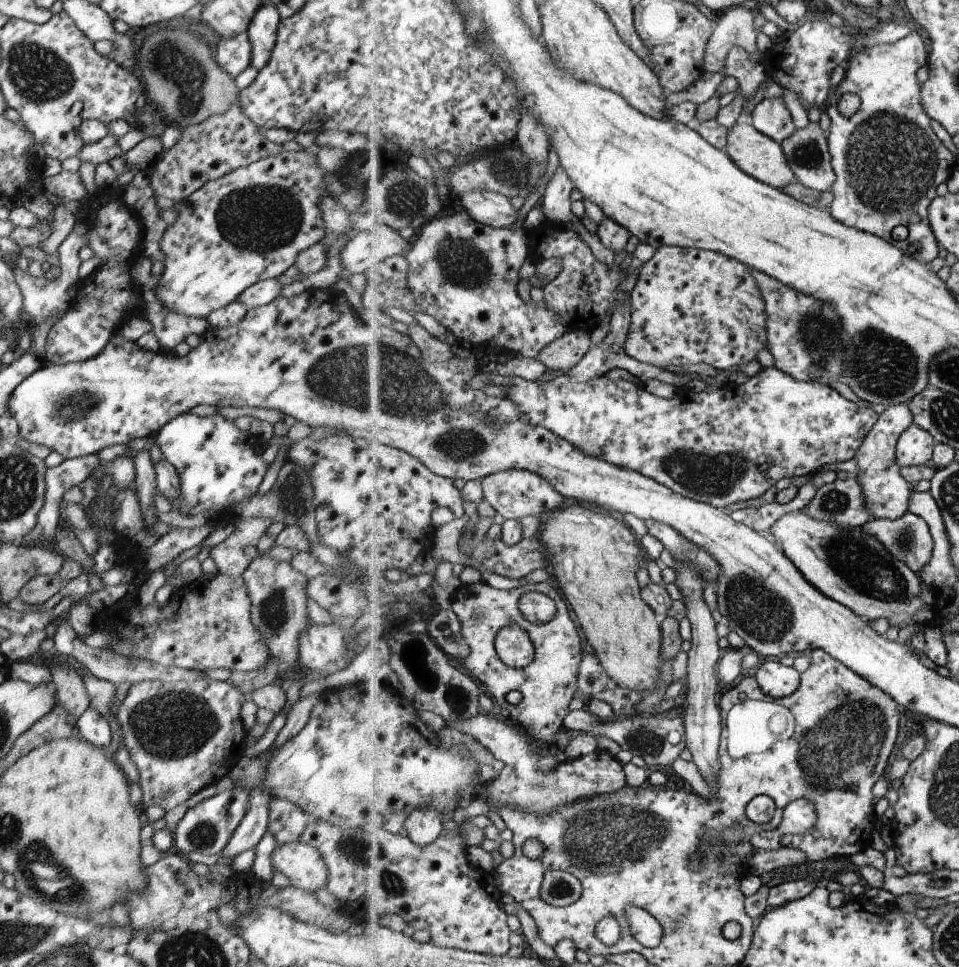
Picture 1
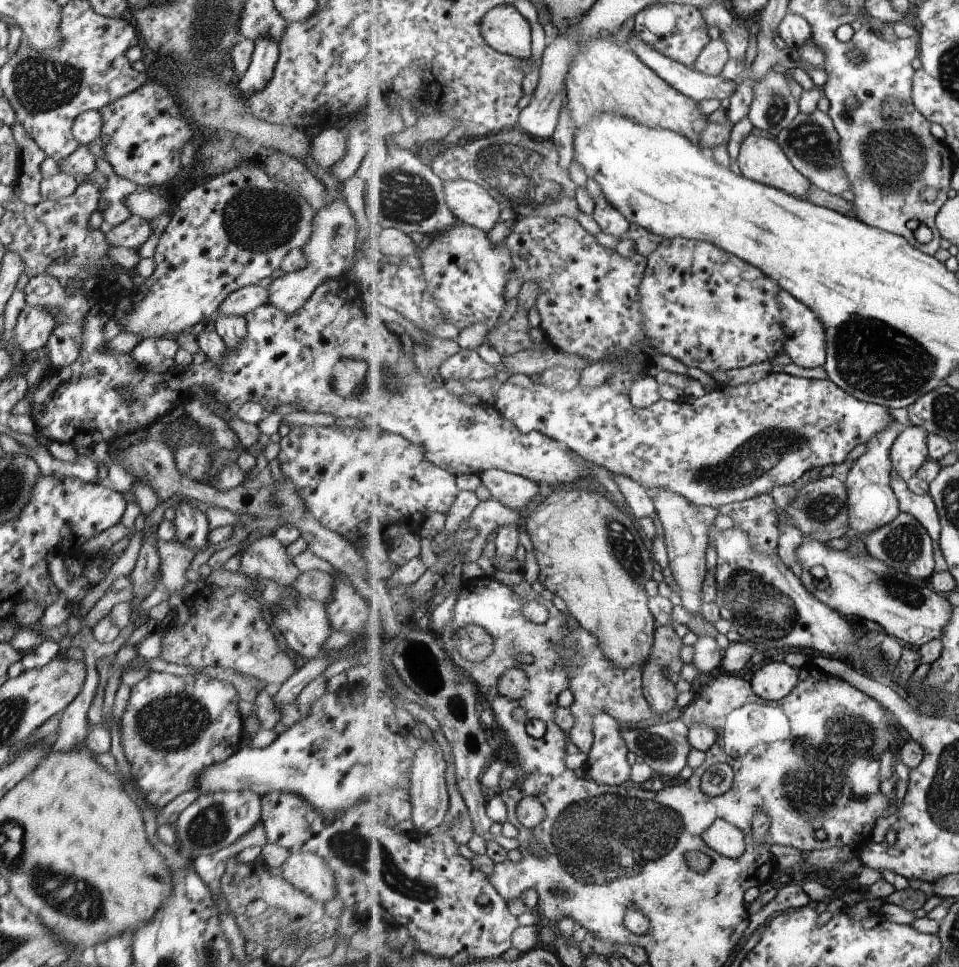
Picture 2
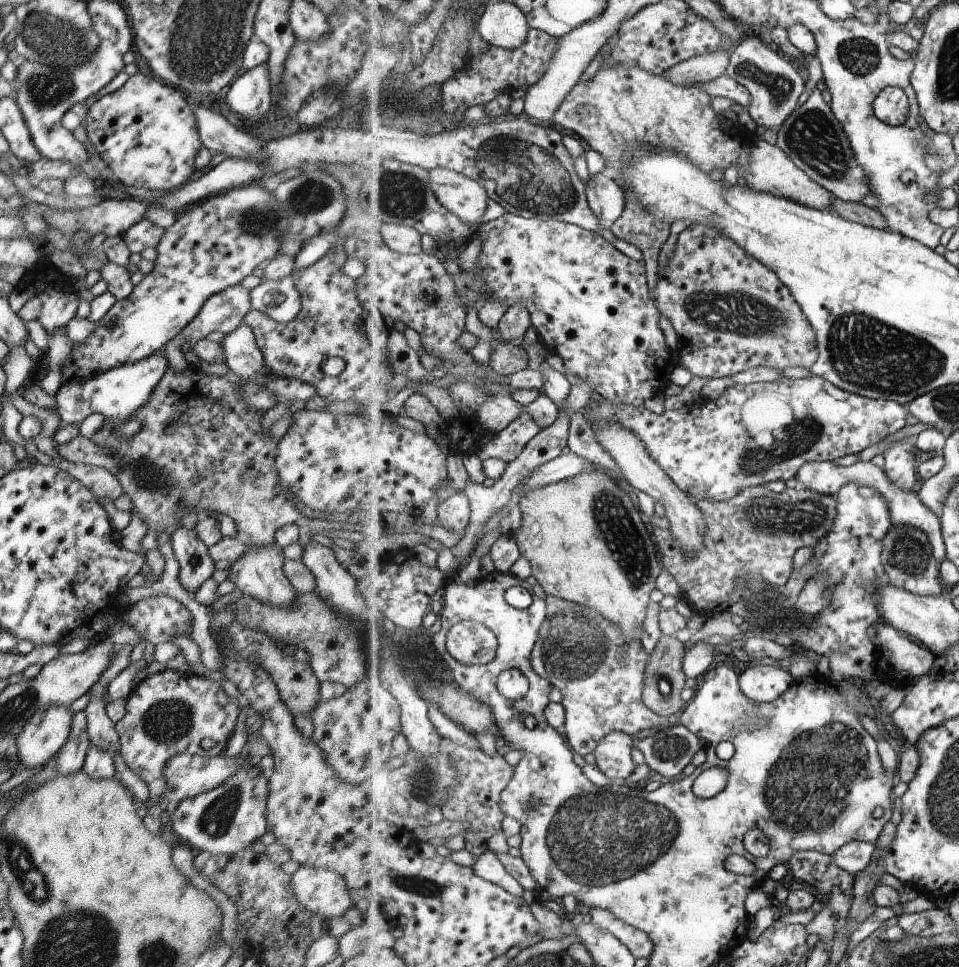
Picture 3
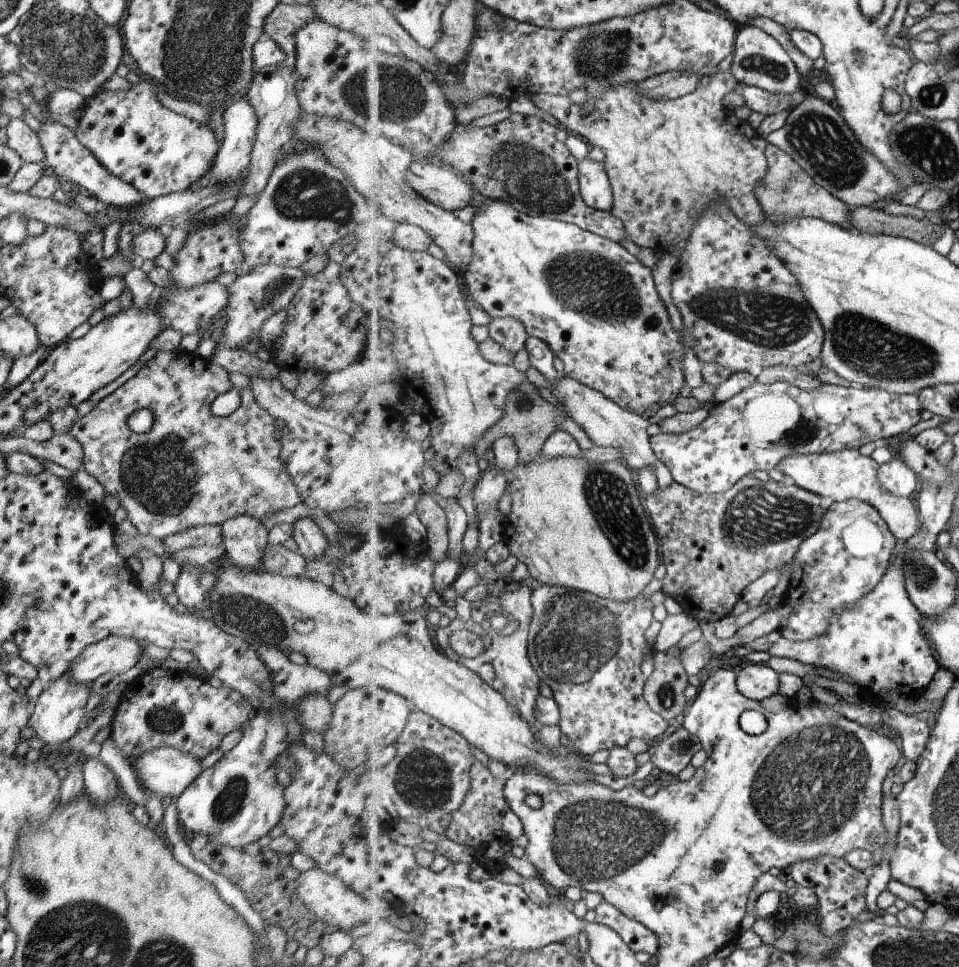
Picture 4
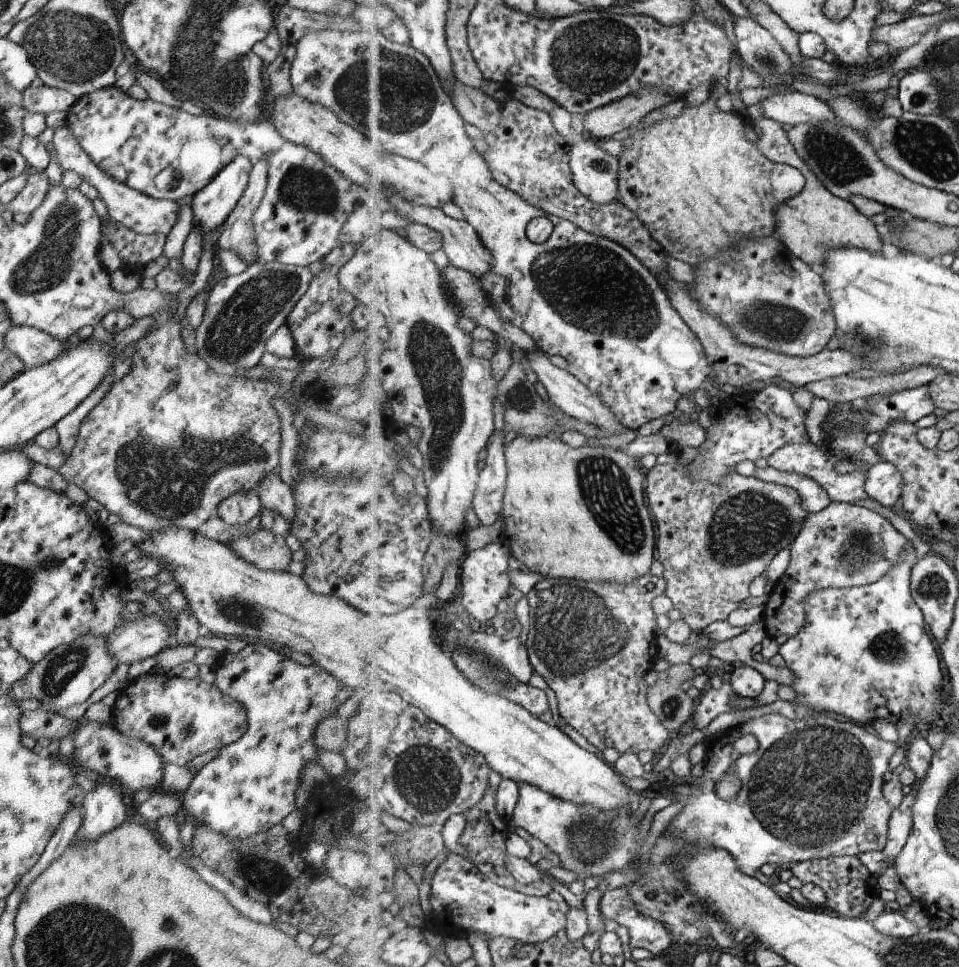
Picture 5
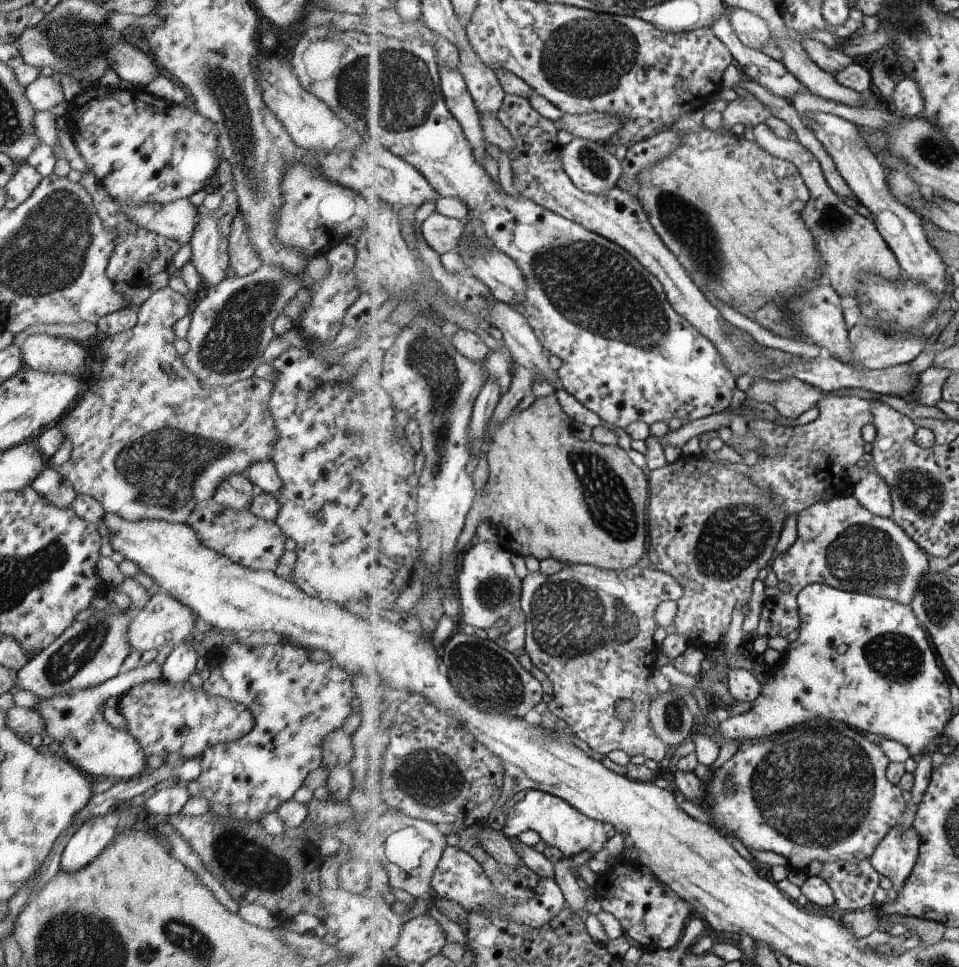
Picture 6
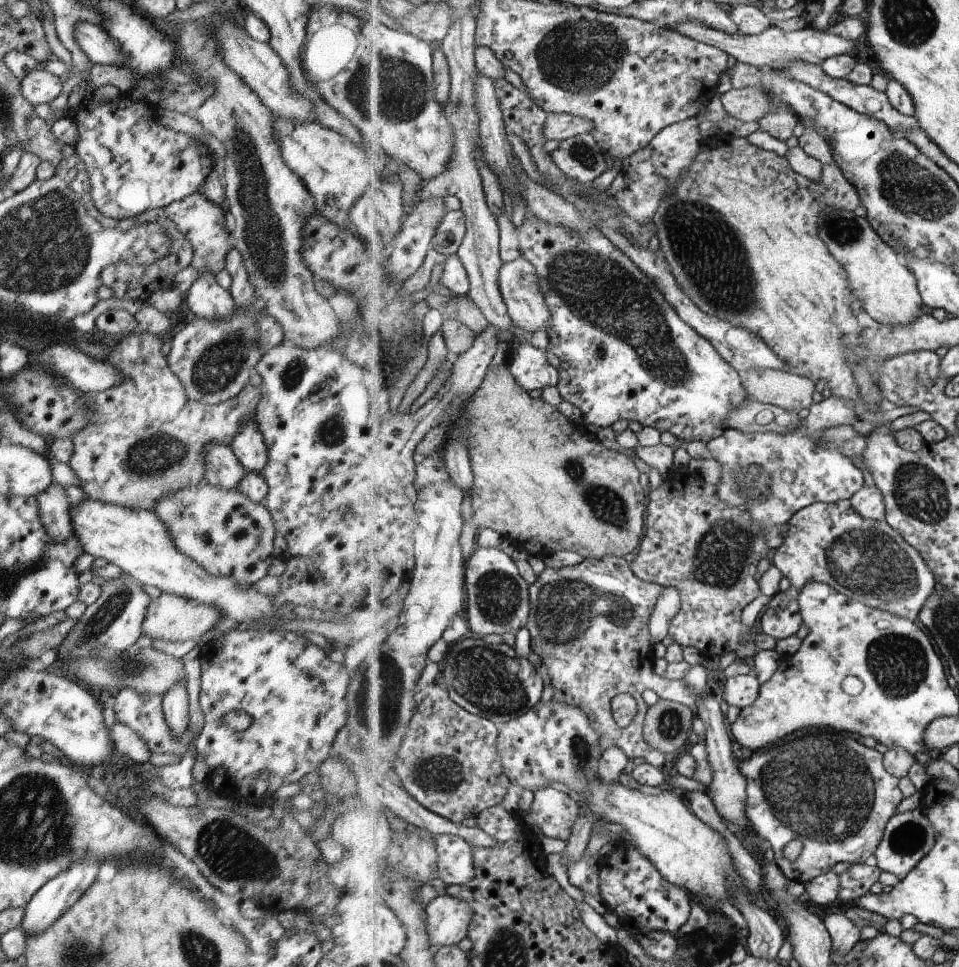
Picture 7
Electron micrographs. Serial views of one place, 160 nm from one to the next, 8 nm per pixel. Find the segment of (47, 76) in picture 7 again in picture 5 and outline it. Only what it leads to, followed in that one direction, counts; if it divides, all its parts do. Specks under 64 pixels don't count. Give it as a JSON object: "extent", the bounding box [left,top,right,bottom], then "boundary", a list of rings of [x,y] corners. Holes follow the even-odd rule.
{"extent":[23,85,75,113],"boundary":[[[45,85],[39,86],[39,90],[33,92],[31,90],[23,92],[23,106],[29,113],[66,112],[73,102],[75,102],[74,96],[67,91]]]}

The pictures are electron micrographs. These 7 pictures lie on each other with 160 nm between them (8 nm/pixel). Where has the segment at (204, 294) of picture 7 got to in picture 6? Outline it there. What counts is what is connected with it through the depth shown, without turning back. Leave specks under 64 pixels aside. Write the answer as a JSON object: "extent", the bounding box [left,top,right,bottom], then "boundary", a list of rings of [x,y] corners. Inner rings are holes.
{"extent":[188,161,238,294],"boundary":[[[223,161],[219,162],[215,172],[213,178],[209,179],[209,182],[203,185],[199,195],[188,198],[196,210],[196,225],[188,243],[191,247],[191,264],[200,276],[200,294],[207,289],[213,288],[226,277],[225,268],[228,266],[228,234],[232,220],[238,215],[238,204],[232,189],[233,183],[230,166]],[[206,193],[219,196],[221,198],[219,204],[213,206],[213,208],[211,208],[211,204],[205,206],[203,204],[205,198],[202,194]]]}

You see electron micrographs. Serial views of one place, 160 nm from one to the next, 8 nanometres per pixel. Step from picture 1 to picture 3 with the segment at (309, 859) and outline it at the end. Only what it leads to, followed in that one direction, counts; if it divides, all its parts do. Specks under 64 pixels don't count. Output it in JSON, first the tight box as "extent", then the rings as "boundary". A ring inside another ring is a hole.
{"extent":[290,865,353,921],"boundary":[[[300,865],[290,875],[290,886],[297,902],[325,921],[335,916],[353,917],[352,900],[345,880],[336,872]]]}

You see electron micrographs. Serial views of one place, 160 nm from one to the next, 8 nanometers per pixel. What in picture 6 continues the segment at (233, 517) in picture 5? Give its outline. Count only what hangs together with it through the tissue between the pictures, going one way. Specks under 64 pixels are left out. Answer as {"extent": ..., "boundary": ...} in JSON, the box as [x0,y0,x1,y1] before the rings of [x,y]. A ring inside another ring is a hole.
{"extent":[212,473,255,511],"boundary":[[[244,473],[229,475],[214,488],[212,499],[223,507],[242,511],[250,507],[255,486]]]}

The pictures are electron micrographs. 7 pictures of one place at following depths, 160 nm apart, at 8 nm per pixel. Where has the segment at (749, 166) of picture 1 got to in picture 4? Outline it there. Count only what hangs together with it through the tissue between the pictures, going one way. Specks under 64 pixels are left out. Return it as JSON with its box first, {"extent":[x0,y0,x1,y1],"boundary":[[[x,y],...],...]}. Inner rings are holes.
{"extent":[756,143,855,229],"boundary":[[[769,143],[766,155],[769,172],[756,188],[756,195],[767,216],[783,219],[815,217],[834,225],[841,225],[844,229],[855,228],[852,223],[852,210],[849,210],[848,204],[826,188],[819,186],[788,152]]]}

